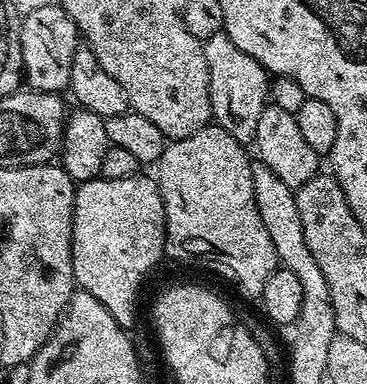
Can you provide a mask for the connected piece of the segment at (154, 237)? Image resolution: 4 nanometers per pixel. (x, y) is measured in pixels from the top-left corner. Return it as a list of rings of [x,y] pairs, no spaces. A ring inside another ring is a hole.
[[[139,175],[128,179],[108,179],[97,176],[92,181],[83,181],[74,191],[74,214],[72,215],[72,271],[75,286],[81,292],[92,295],[104,303],[108,315],[116,319],[121,329],[133,330],[138,317],[138,292],[142,280],[154,269],[158,260],[163,260],[166,248],[166,216],[164,203],[153,176]]]

